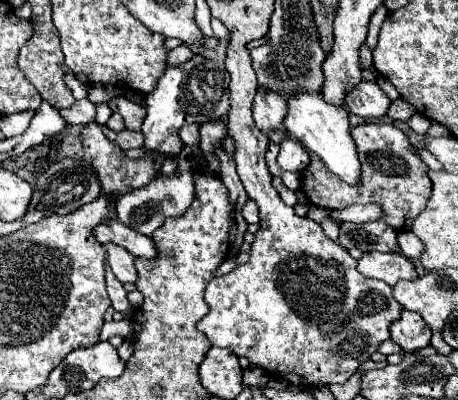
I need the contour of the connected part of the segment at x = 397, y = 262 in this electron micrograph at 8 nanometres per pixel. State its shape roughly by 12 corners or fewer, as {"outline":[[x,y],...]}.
{"outline":[[365,251],[359,273],[395,285],[415,279],[413,263],[401,253]]}

